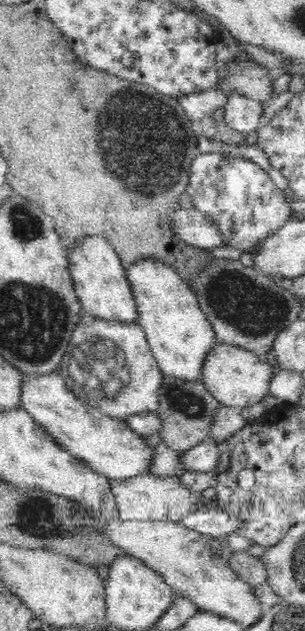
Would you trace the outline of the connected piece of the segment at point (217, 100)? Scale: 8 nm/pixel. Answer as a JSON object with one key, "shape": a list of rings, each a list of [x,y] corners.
{"shape":[[[218,87],[185,95],[179,98],[179,102],[193,122],[201,121],[205,116],[211,116],[211,113],[215,113],[217,109],[227,108],[229,99],[230,95]]]}

